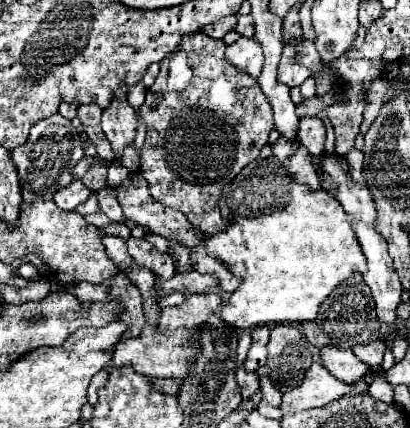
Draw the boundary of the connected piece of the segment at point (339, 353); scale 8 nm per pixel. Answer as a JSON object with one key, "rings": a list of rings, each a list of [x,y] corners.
{"rings":[[[322,347],[320,349],[320,363],[332,375],[336,375],[336,379],[340,379],[344,383],[354,383],[368,371],[368,365],[362,363],[350,349]]]}

